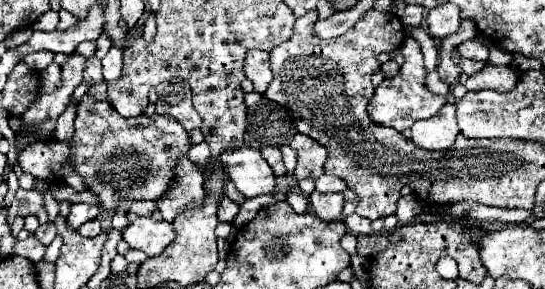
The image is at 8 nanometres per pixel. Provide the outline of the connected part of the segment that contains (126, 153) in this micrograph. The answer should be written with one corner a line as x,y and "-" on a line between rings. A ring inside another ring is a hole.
82,97
76,115
76,131
72,143
46,141
32,143
22,149
18,163
24,173
34,175
36,179
54,179
60,171
60,165
72,157
76,171
84,177
84,183
90,191
100,197
104,209
118,209
122,199
158,199
162,197
172,181
172,169
180,155
186,155
190,149
190,135
170,117
152,115
152,117
120,117
108,101
94,101

